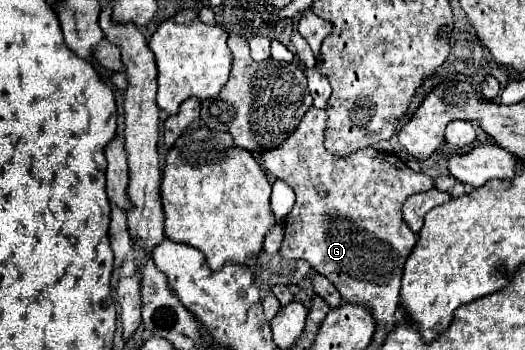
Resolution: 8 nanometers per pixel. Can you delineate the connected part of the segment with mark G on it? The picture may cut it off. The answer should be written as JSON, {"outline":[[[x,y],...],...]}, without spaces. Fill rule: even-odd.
{"outline":[[[310,108],[288,142],[262,154],[264,170],[288,182],[296,192],[294,210],[286,218],[280,256],[306,260],[336,286],[346,302],[366,306],[376,328],[392,332],[402,268],[416,244],[416,234],[402,218],[402,202],[416,192],[432,190],[434,180],[414,172],[394,154],[374,148],[364,148],[350,158],[334,158],[324,148],[326,118],[324,108]],[[346,160],[352,164],[346,166]]]}

